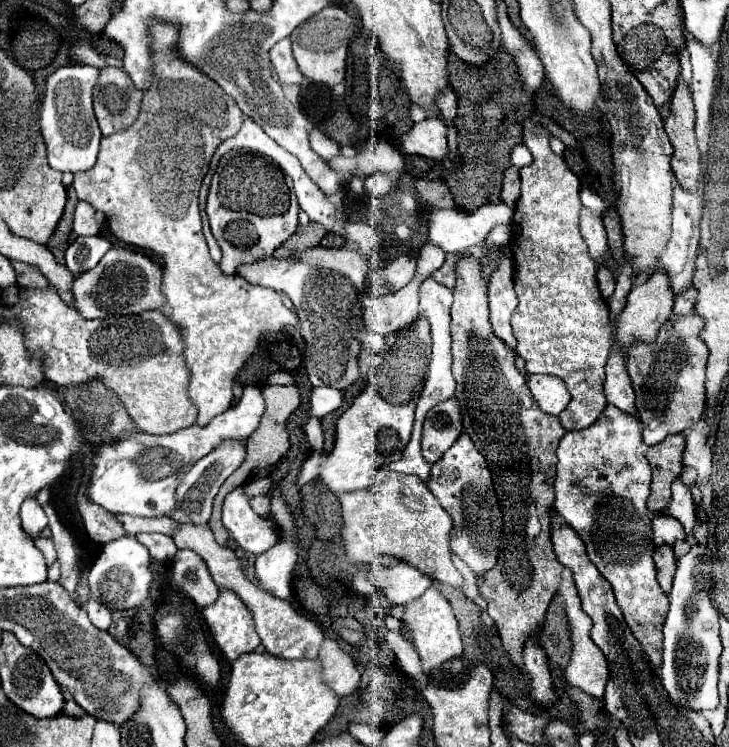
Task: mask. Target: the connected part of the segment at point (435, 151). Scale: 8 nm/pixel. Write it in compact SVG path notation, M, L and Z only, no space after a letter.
M428 118L414 124L412 130L400 138L398 150L404 154L418 154L432 160L446 158L446 124L436 118Z

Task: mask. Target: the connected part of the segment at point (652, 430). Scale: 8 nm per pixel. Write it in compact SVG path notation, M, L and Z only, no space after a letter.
M680 316L668 320L654 344L636 344L628 350L626 368L636 392L636 412L642 422L642 440L646 446L662 442L666 436L680 434L686 428L694 428L702 420L704 412L704 370L708 348L698 338L698 330L704 326L702 318Z

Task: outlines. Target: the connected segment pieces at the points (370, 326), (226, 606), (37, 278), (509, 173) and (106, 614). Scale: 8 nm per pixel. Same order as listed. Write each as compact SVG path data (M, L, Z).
M412 280L398 292L380 296L374 300L374 304L364 306L364 332L386 336L394 330L410 326L418 316L418 286L420 282Z
M220 590L216 602L204 608L204 618L218 648L230 662L246 652L256 652L262 644L250 608L232 590Z
M10 260L14 272L16 272L16 280L20 286L24 288L44 288L48 286L48 280L42 276L42 272L36 266L18 262L18 260Z
M510 166L506 168L504 176L502 176L502 188L500 188L500 200L506 202L508 206L514 206L516 200L520 196L520 176L518 176L518 168Z
M90 600L88 606L86 606L86 612L88 612L88 616L90 616L90 620L92 620L92 624L96 628L108 630L108 626L110 626L110 610L104 604L100 604L98 600Z

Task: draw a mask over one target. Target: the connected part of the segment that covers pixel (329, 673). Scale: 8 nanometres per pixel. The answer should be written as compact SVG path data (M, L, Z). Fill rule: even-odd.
M326 640L320 648L318 660L324 666L324 682L338 694L350 696L360 682L360 672L354 660L340 650L340 646L332 640Z

